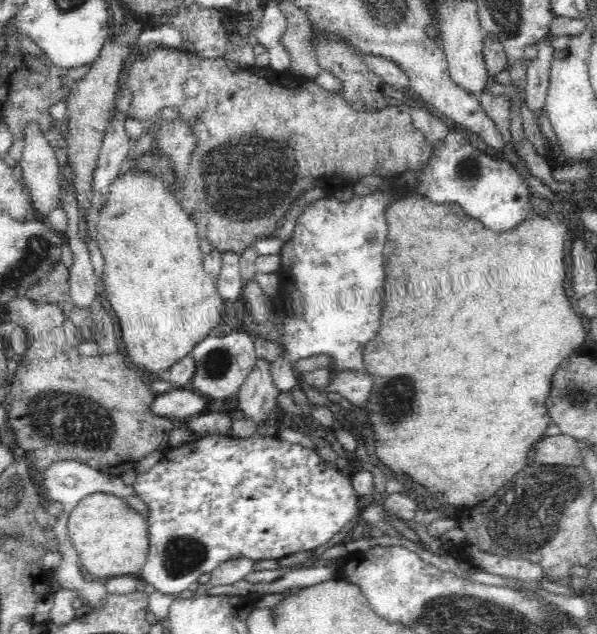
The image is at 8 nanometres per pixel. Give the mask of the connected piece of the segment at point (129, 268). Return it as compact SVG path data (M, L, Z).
M127 173L122 174L118 178L113 180L113 183L109 186L109 192L107 192L107 200L103 204L103 208L100 210L97 226L97 242L99 249L105 256L105 276L103 276L103 284L105 284L105 296L107 296L107 304L111 304L110 309L115 310L115 316L119 316L119 322L121 322L121 331L119 334L123 334L123 344L125 344L125 350L131 358L131 362L139 368L147 368L149 372L157 374L161 370L167 372L167 368L172 368L177 361L180 361L186 354L190 354L193 347L201 342L202 338L212 334L212 330L215 327L225 323L226 316L221 309L223 306L223 298L218 293L216 287L216 279L212 278L210 274L204 269L203 256L204 253L200 248L201 238L198 236L197 224L189 214L185 213L185 210L181 207L179 199L177 201L170 197L167 193L166 186L159 181L158 178L153 177L138 177L137 174Z

